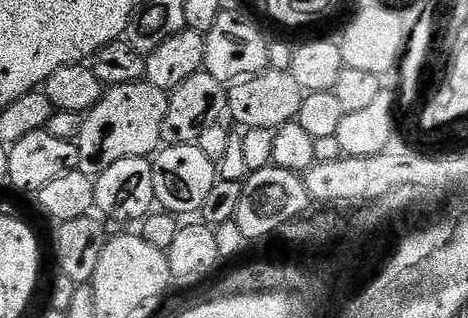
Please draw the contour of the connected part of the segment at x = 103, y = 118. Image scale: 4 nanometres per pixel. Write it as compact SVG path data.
M146 81L109 87L82 119L78 168L89 178L97 179L112 164L129 158L150 158L163 145L164 116L168 116L170 96Z

